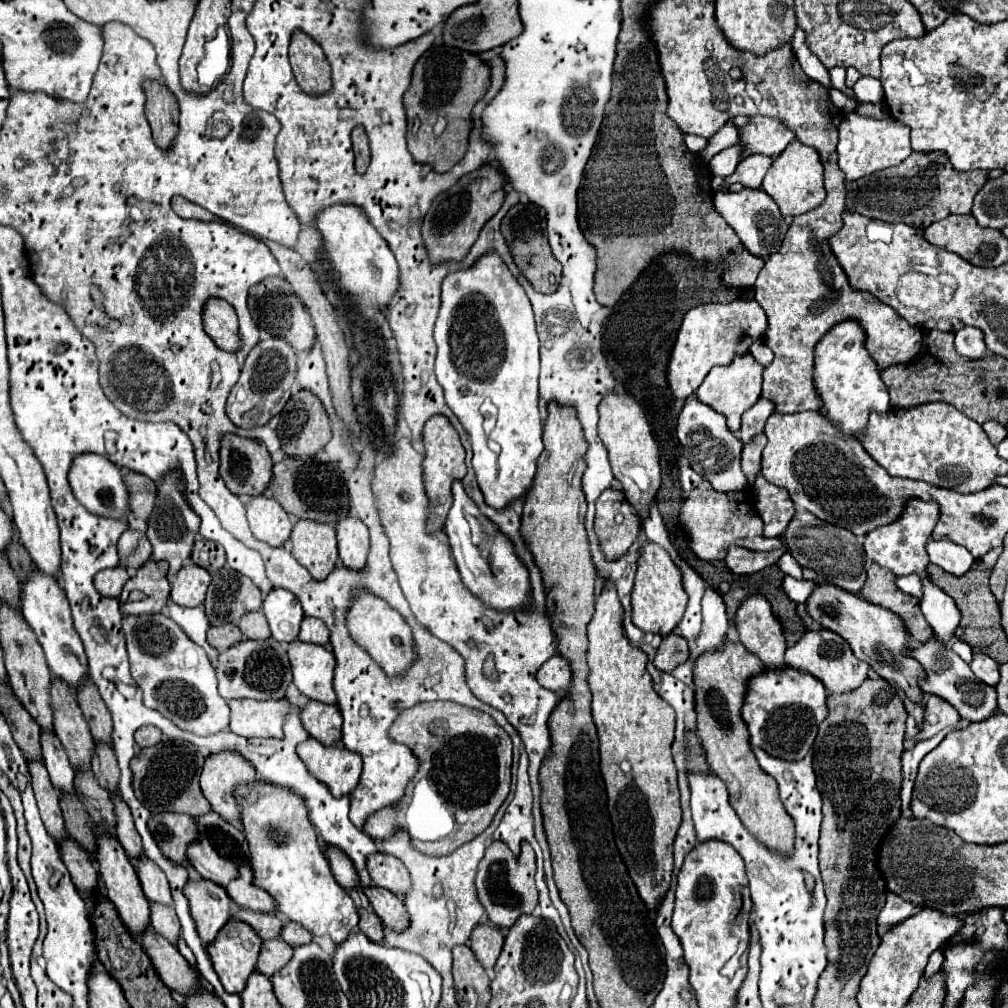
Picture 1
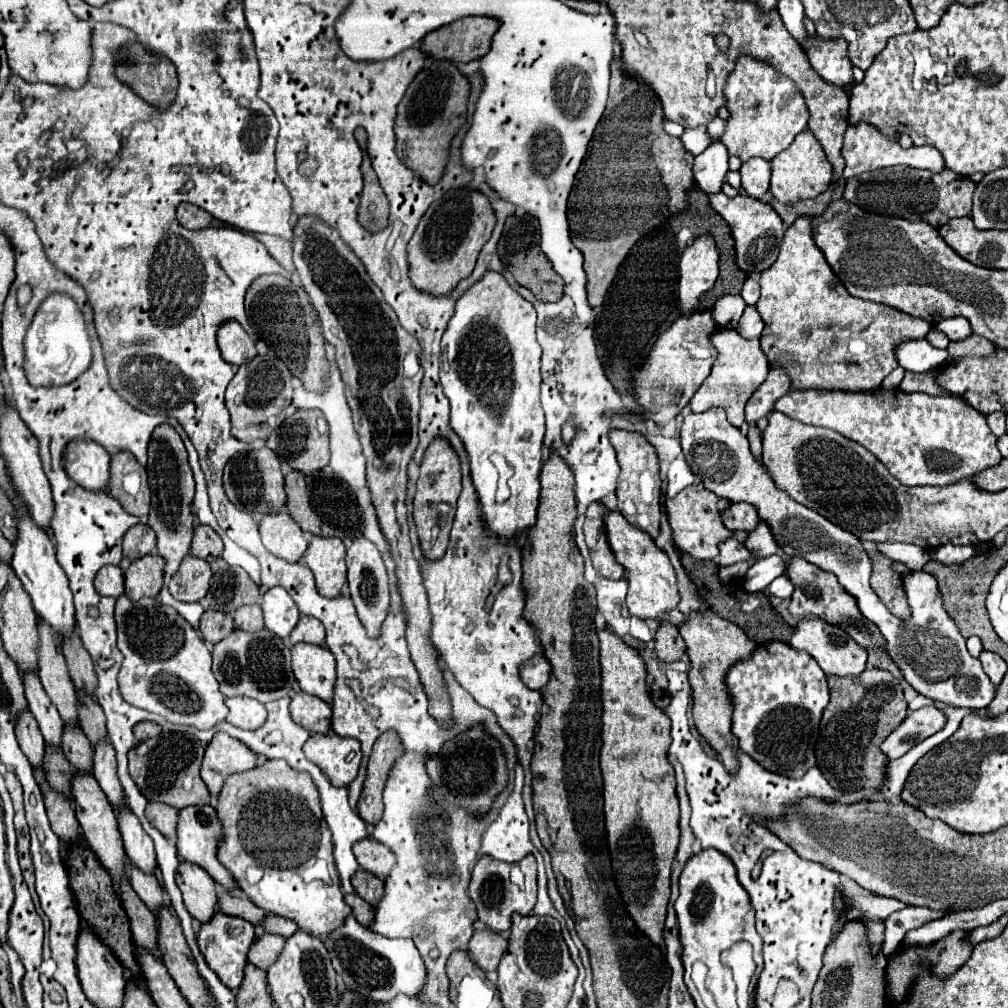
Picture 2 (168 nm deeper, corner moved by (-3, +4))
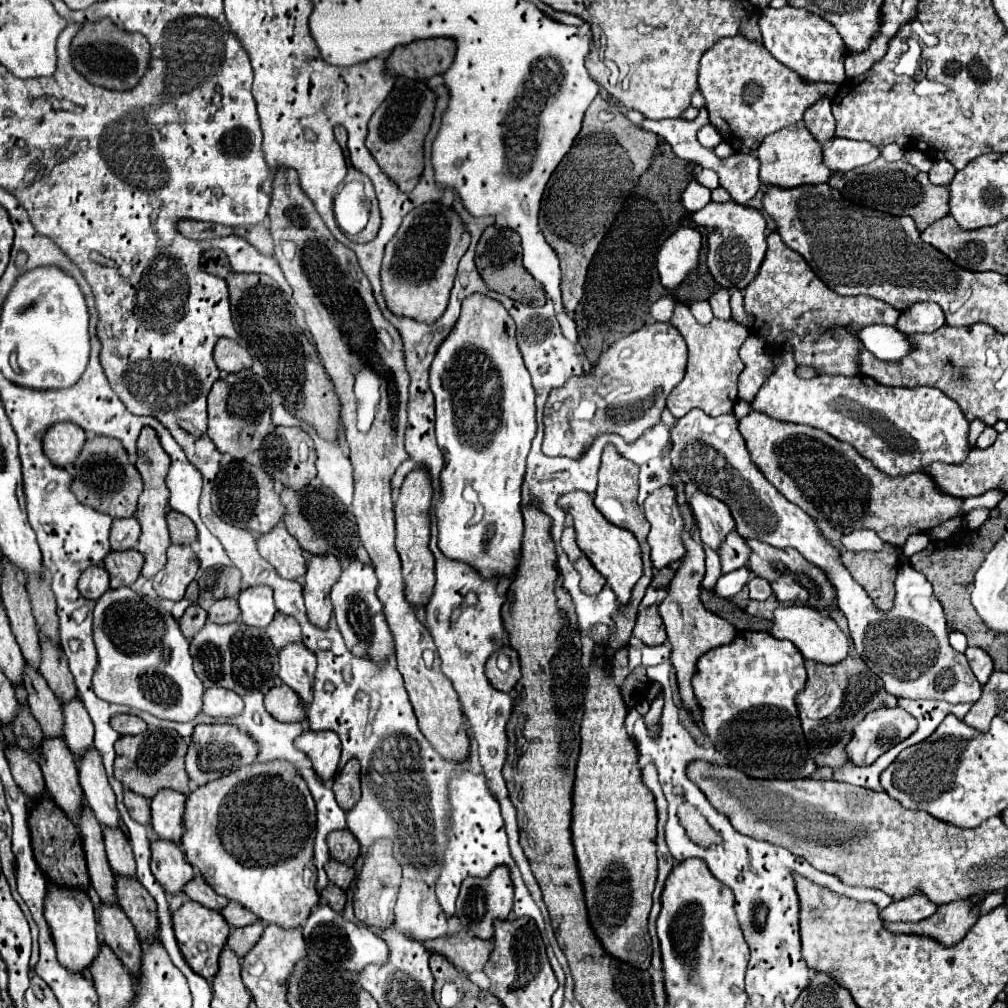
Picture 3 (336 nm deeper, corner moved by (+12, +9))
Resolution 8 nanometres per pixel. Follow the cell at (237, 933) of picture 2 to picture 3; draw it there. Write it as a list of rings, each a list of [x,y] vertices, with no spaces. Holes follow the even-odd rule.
[[[186,902],[182,904],[182,908],[178,908],[174,912],[174,932],[178,938],[178,946],[188,962],[188,966],[200,974],[206,980],[212,980],[218,972],[218,958],[220,952],[226,946],[226,938],[230,934],[230,926],[228,922],[222,918],[220,912],[208,910],[196,902]]]

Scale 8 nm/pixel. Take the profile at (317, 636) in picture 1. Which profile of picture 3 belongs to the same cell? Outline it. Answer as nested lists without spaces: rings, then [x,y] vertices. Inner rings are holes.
[[[276,612],[276,618],[266,628],[268,638],[276,648],[284,648],[290,642],[302,642],[302,630],[296,618]]]

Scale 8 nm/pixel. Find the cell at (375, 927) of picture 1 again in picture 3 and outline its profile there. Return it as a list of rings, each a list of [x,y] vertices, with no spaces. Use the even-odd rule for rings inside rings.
[[[328,884],[328,886],[320,892],[320,896],[322,896],[322,900],[326,898],[326,902],[330,904],[332,910],[338,910],[338,912],[344,910],[344,904],[346,904],[346,892],[340,890],[336,884]]]

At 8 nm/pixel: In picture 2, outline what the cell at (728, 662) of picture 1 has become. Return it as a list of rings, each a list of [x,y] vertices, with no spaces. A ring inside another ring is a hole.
[[[711,609],[691,613],[681,625],[677,625],[681,637],[687,645],[689,655],[689,683],[693,689],[693,717],[699,733],[707,739],[707,743],[719,753],[719,759],[729,771],[735,771],[737,767],[737,753],[739,745],[735,735],[731,733],[731,697],[727,695],[725,687],[725,673],[729,667],[741,659],[747,659],[753,649],[757,647],[755,641],[751,641],[741,627],[735,623],[729,623],[727,619],[715,615]]]

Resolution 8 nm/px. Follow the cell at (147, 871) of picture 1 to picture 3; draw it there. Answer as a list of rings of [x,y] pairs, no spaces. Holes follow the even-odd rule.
[[[96,750],[80,758],[80,784],[86,796],[86,804],[92,808],[96,820],[108,828],[120,828],[120,814],[116,810],[116,796],[108,784],[102,758]]]

